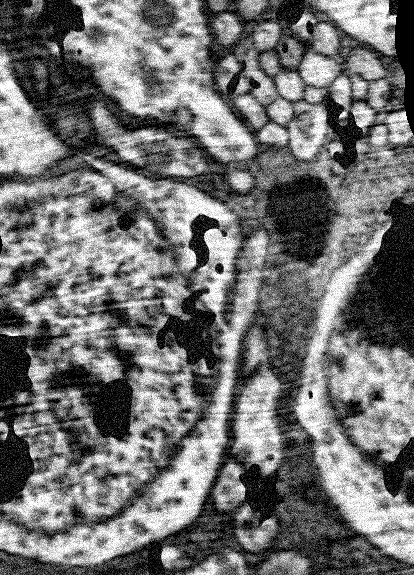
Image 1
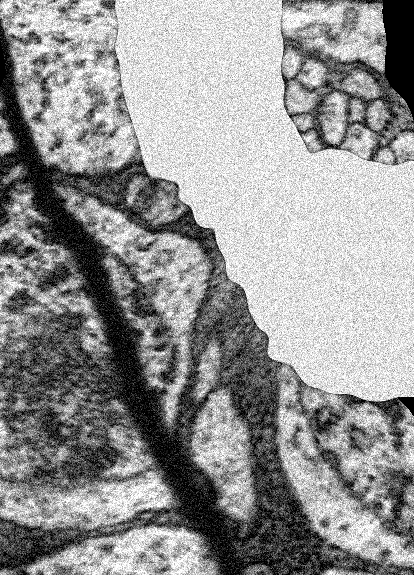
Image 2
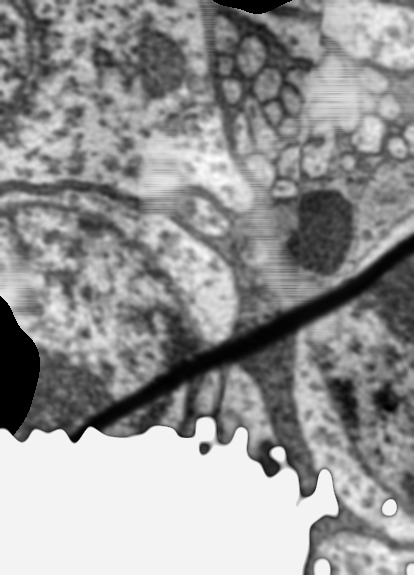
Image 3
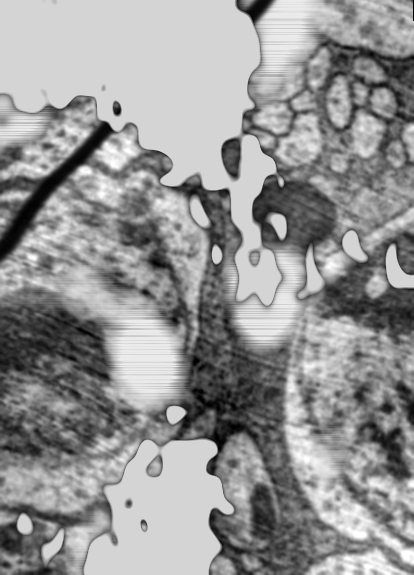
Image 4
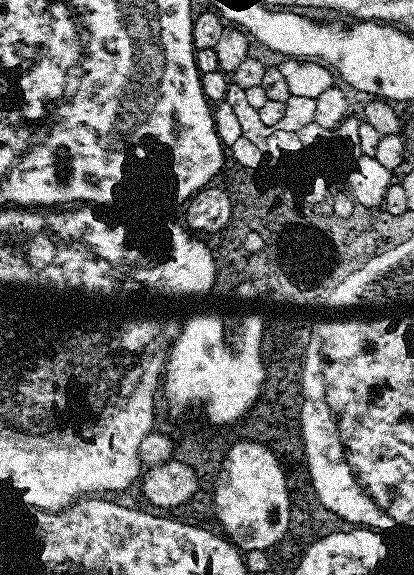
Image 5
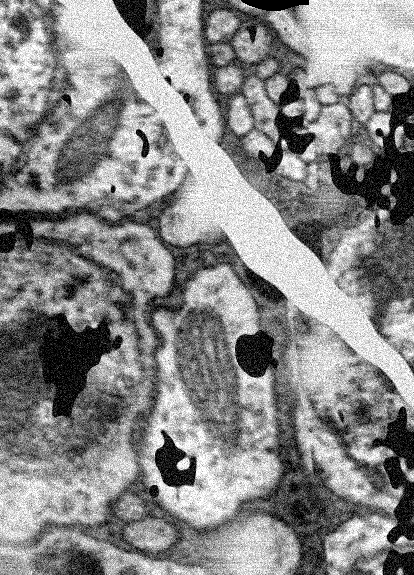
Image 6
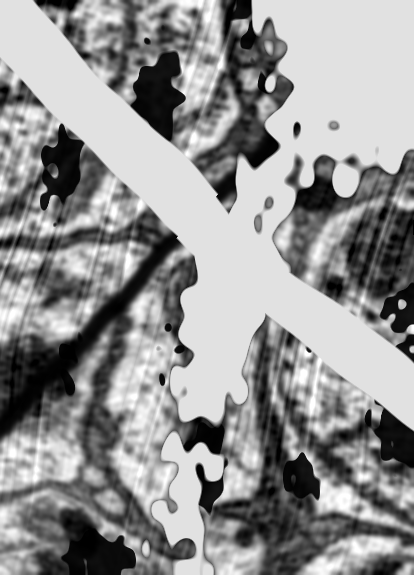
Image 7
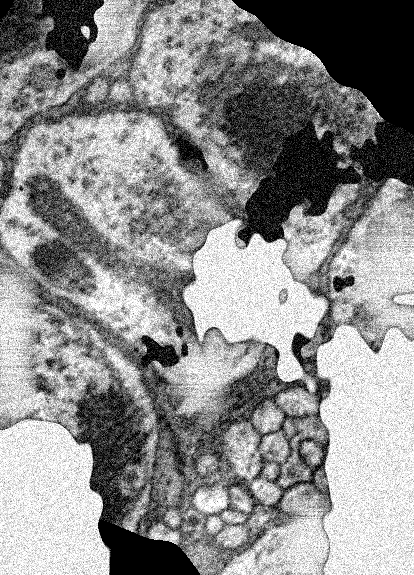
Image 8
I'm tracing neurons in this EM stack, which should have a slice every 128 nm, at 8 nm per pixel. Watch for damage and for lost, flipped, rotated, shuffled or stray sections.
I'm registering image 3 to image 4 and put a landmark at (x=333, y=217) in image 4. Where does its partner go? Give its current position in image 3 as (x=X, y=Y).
(x=349, y=220)

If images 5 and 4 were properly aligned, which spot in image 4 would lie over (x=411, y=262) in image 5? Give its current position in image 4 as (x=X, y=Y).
(x=410, y=226)

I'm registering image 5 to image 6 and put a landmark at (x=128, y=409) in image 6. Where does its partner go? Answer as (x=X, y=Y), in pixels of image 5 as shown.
(x=139, y=331)

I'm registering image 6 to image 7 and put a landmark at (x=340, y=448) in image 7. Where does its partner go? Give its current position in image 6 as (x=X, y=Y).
(x=355, y=427)

